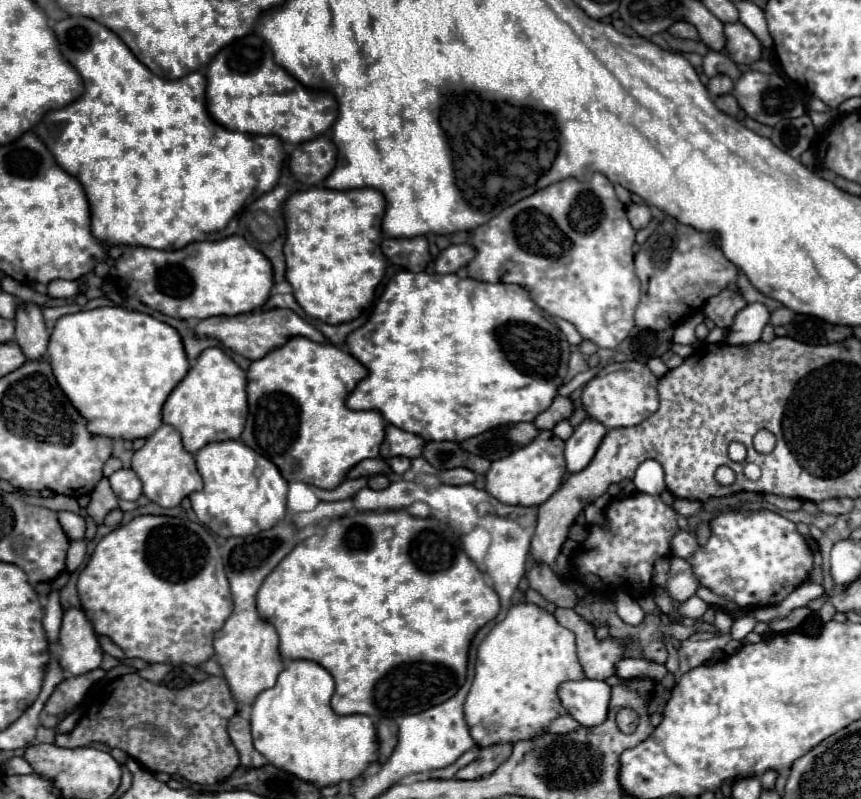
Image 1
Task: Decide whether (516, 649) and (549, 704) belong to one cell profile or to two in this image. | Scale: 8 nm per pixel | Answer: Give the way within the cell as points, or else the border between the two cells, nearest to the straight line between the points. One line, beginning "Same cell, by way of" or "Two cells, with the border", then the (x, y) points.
Same cell, by way of (545, 697)

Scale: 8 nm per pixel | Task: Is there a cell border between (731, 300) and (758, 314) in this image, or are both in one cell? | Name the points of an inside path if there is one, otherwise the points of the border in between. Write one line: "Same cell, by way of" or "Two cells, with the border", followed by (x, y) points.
Two cells, with the border (726, 330), (728, 330), (732, 326), (736, 313), (744, 309), (744, 307), (746, 307), (746, 305), (749, 304)

